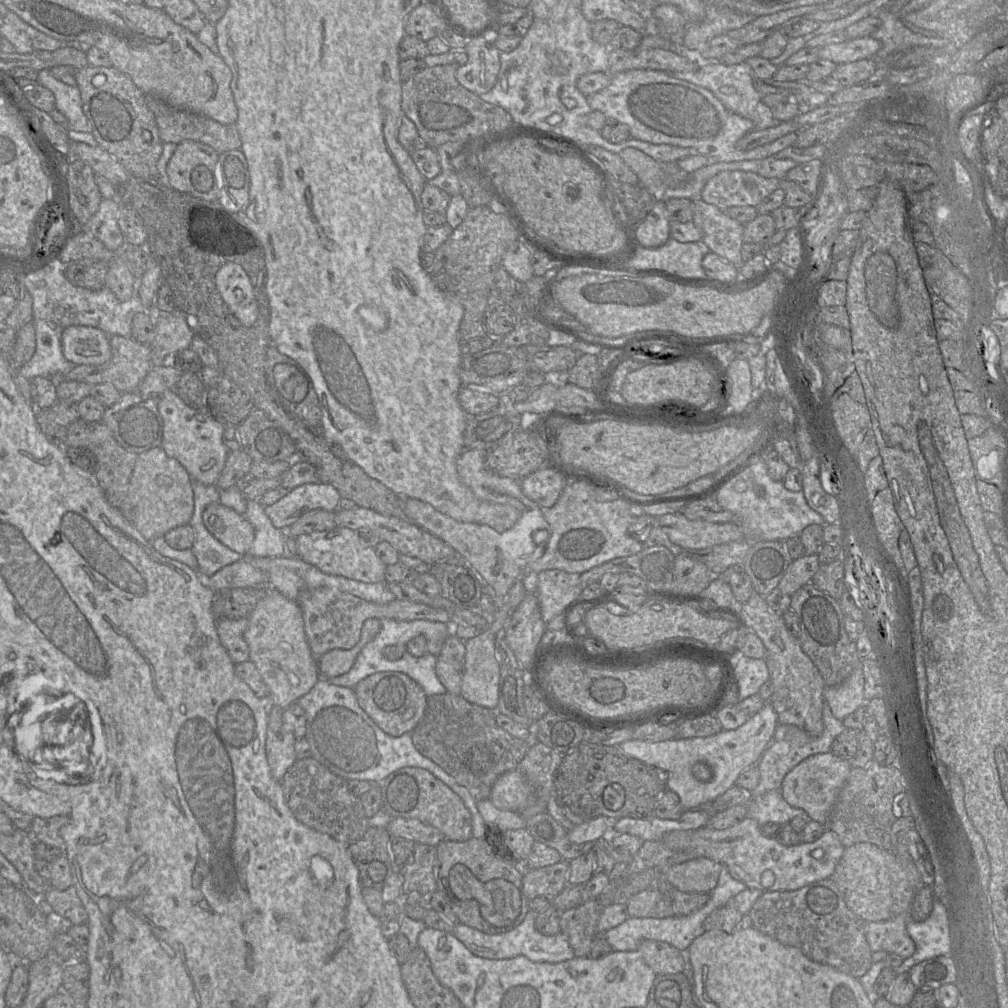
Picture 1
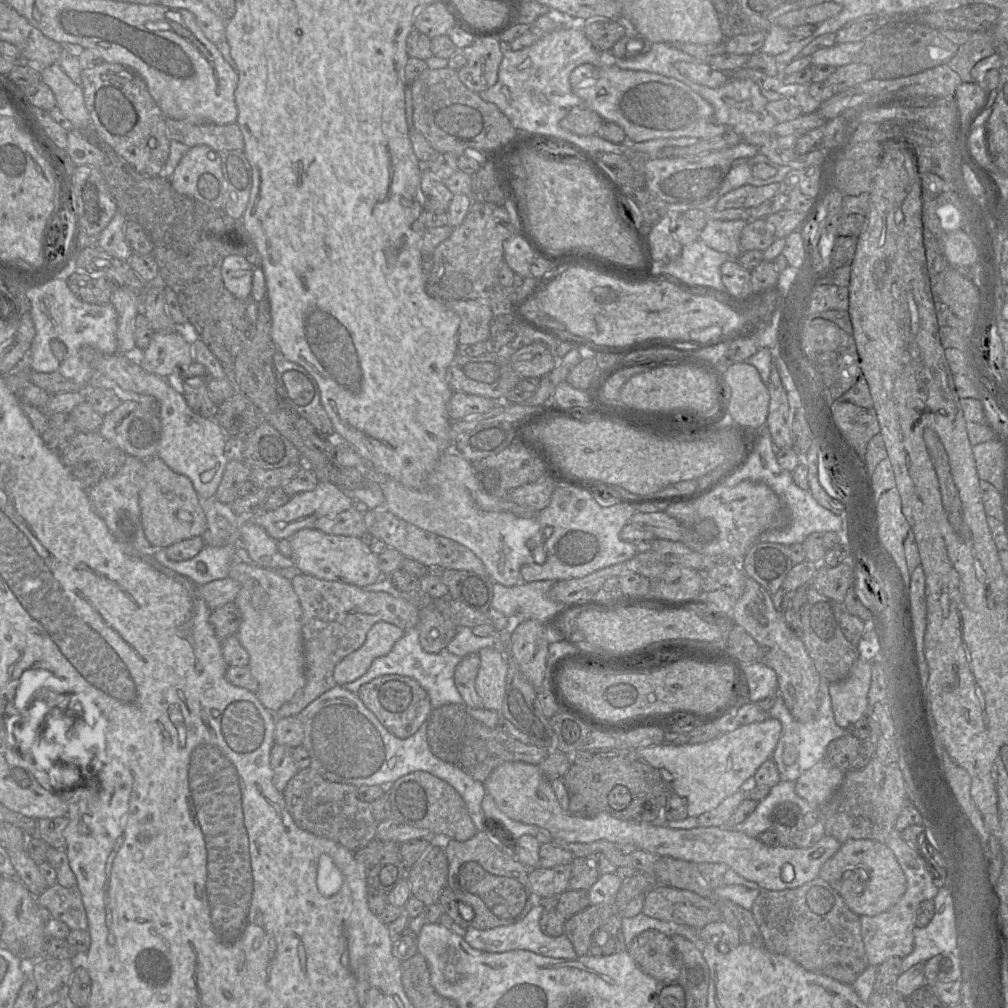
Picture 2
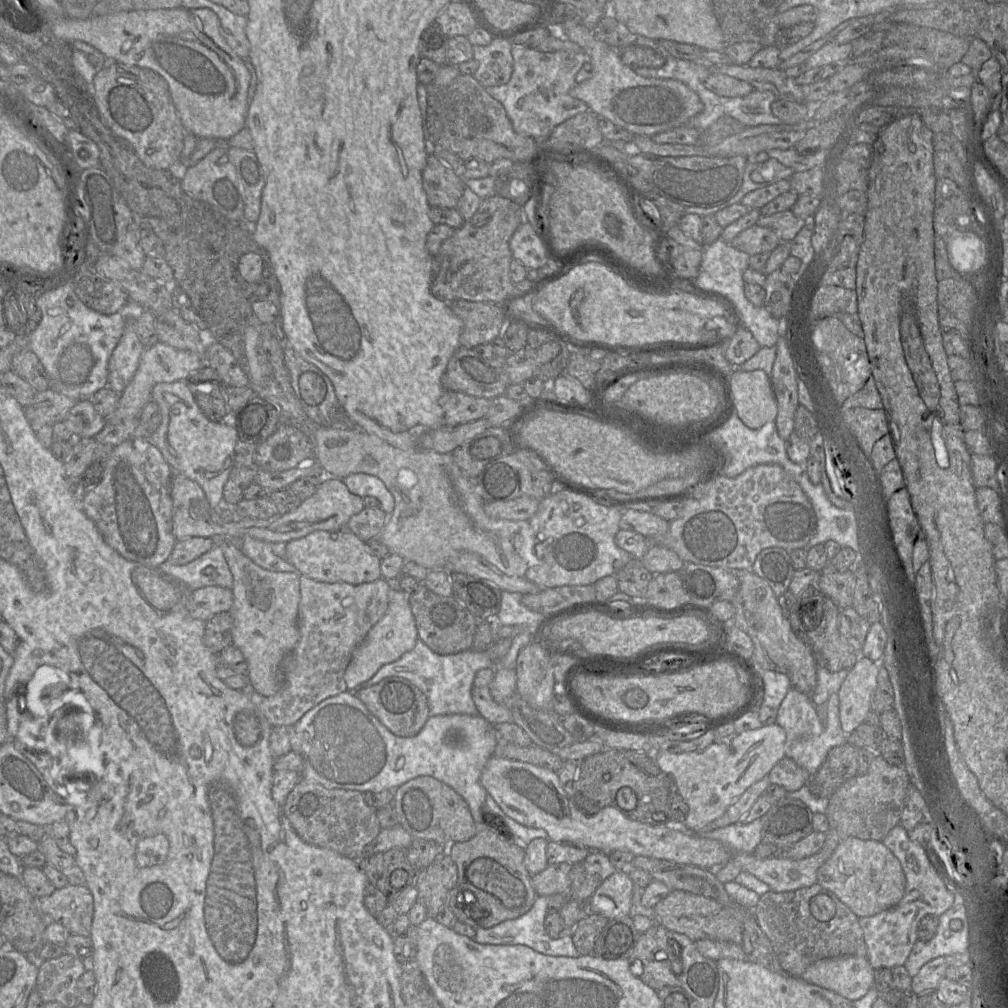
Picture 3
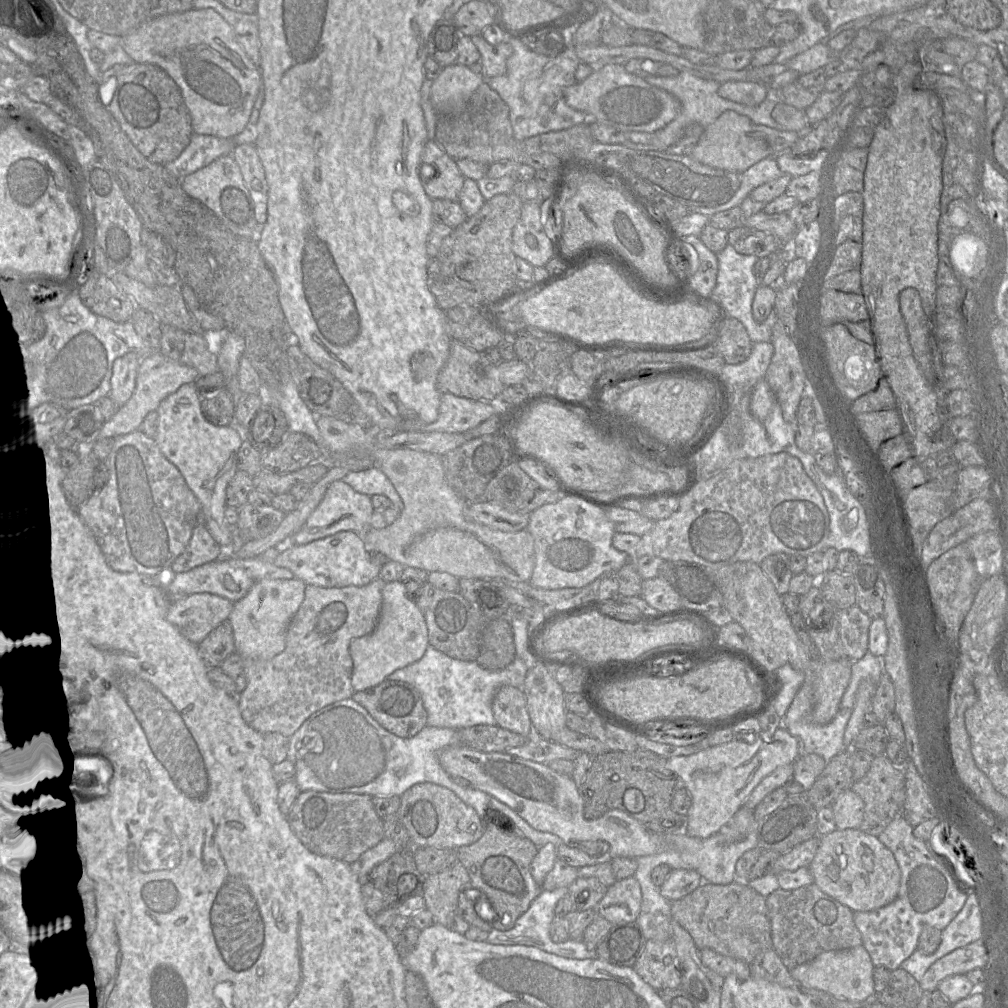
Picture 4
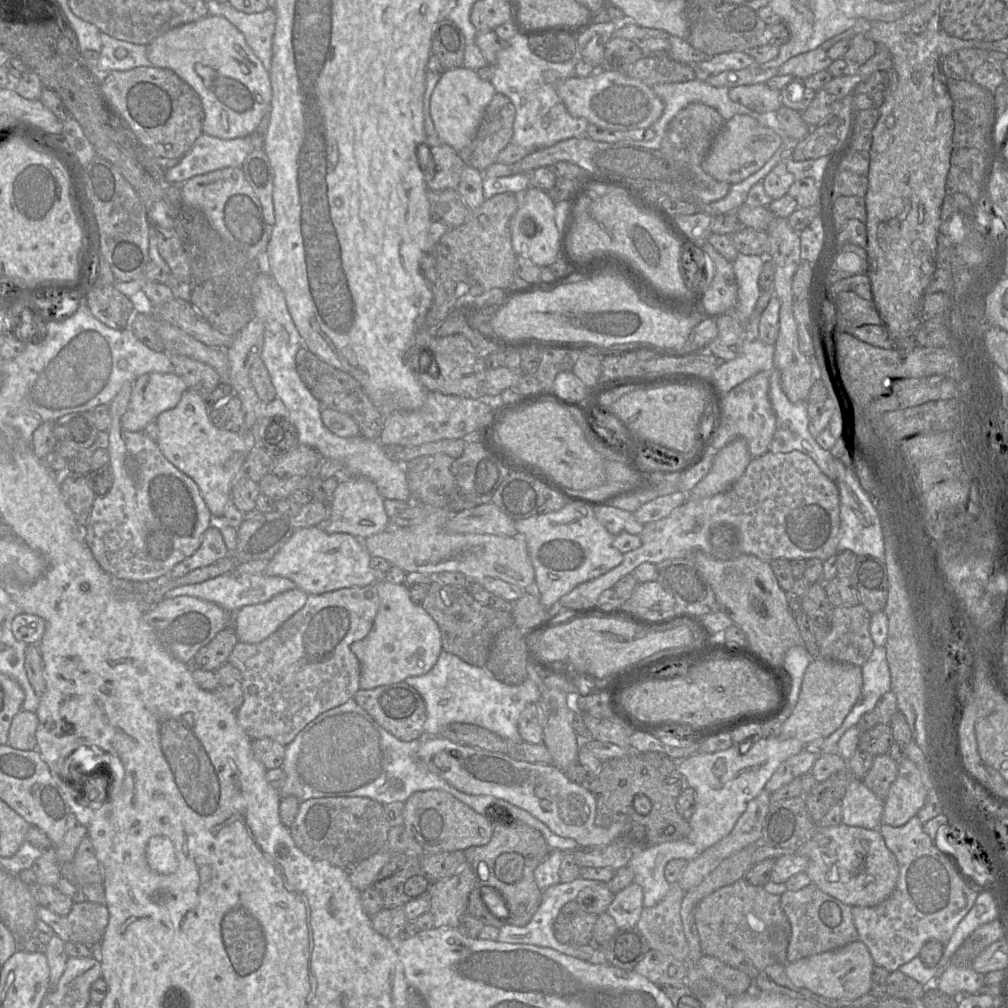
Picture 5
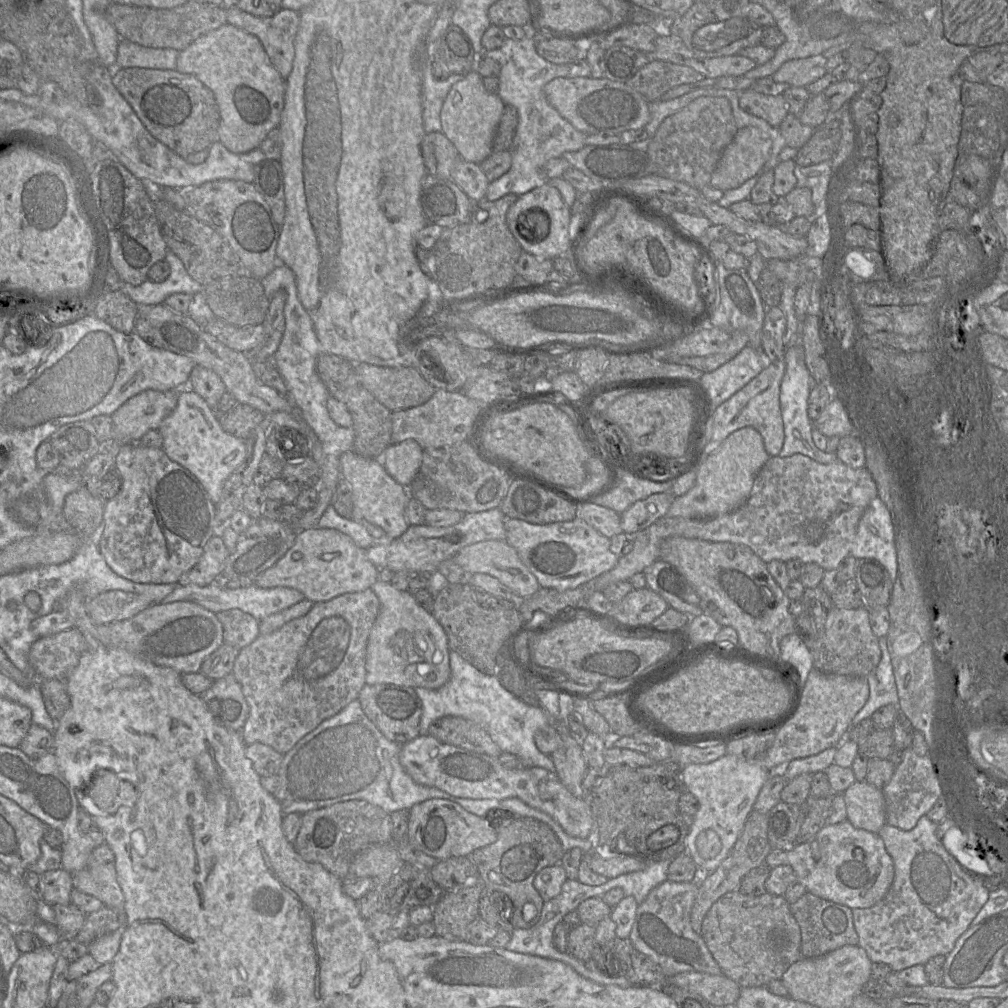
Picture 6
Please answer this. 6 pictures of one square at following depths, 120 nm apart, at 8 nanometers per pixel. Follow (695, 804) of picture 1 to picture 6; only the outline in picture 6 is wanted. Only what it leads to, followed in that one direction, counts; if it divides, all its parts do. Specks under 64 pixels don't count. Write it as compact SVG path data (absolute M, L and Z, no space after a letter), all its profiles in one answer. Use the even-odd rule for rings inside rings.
M729 754L710 763L689 764L682 768L685 790L699 801L699 809L685 839L685 853L694 860L701 875L716 870L729 855L770 774L760 757L746 760Z

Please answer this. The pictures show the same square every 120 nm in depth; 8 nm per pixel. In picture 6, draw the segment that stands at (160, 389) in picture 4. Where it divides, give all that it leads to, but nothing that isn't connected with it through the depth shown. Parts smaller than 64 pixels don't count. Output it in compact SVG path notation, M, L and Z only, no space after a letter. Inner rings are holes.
M145 390L129 398L111 415L112 440L118 445L138 443L174 410L178 395L172 390Z

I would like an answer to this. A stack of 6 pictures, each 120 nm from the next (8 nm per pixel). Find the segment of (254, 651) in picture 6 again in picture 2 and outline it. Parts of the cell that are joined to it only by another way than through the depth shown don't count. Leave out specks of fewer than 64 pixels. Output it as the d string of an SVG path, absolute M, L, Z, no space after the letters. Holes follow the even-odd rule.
M303 573L295 576L291 583L302 607L302 636L306 681L304 686L288 702L273 712L276 719L297 716L317 697L335 687L337 685L333 676L335 666L364 644L368 631L375 623L387 622L403 630L408 630L416 627L419 621L417 607L405 595L404 597L396 598L386 592L370 592L355 585L339 581L322 580Z

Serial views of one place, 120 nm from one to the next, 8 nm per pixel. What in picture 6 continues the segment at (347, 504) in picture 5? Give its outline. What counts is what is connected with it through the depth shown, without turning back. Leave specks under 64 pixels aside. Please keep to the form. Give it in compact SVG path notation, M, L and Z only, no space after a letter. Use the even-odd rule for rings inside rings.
M348 450L340 458L341 478L351 486L352 519L381 527L389 539L401 537L410 526L405 518L405 508L411 496L408 488L397 483L376 459L366 458Z

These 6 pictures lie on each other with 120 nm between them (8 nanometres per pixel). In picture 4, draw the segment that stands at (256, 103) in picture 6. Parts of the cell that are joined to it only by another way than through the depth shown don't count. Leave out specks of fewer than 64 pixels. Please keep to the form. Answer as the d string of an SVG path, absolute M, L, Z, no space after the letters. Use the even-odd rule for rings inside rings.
M191 9L158 16L122 37L122 47L135 63L161 67L180 87L191 116L193 133L233 138L247 125L262 86L259 66L247 56L229 23L214 9Z

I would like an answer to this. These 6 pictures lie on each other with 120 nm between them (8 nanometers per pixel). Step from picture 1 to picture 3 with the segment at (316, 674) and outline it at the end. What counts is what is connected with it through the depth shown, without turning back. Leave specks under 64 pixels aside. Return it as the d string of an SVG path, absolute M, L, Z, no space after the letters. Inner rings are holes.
M220 538L216 544L220 546L233 576L234 600L230 610L233 618L232 644L242 652L246 660L247 677L252 688L262 696L272 696L283 683L282 662L299 640L300 575L297 572L273 572L261 568L240 551L242 539Z

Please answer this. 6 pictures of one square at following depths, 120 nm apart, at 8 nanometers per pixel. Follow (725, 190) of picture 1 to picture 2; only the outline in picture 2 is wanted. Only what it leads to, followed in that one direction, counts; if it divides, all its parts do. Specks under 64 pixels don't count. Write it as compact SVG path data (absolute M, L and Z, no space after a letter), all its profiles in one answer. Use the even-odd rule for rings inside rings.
M783 182L765 186L744 185L723 195L716 203L715 209L724 210L737 207L757 207L782 190Z

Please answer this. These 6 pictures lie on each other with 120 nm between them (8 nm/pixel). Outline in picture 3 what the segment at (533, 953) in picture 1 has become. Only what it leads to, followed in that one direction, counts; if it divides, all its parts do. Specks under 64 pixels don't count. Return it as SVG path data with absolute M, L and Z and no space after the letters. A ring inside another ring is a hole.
M537 896L532 908L524 915L504 921L491 928L475 928L476 934L474 941L479 944L490 945L525 945L533 950L550 956L579 957L570 934L565 934L558 939L552 939L544 928L544 920L547 915L547 906L550 896Z

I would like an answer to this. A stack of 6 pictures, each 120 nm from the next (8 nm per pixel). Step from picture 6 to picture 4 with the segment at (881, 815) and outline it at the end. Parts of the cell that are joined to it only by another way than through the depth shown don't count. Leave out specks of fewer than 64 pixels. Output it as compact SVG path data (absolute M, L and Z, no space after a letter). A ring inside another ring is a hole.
M851 789L844 790L832 803L836 829L859 828L864 816L864 802Z

